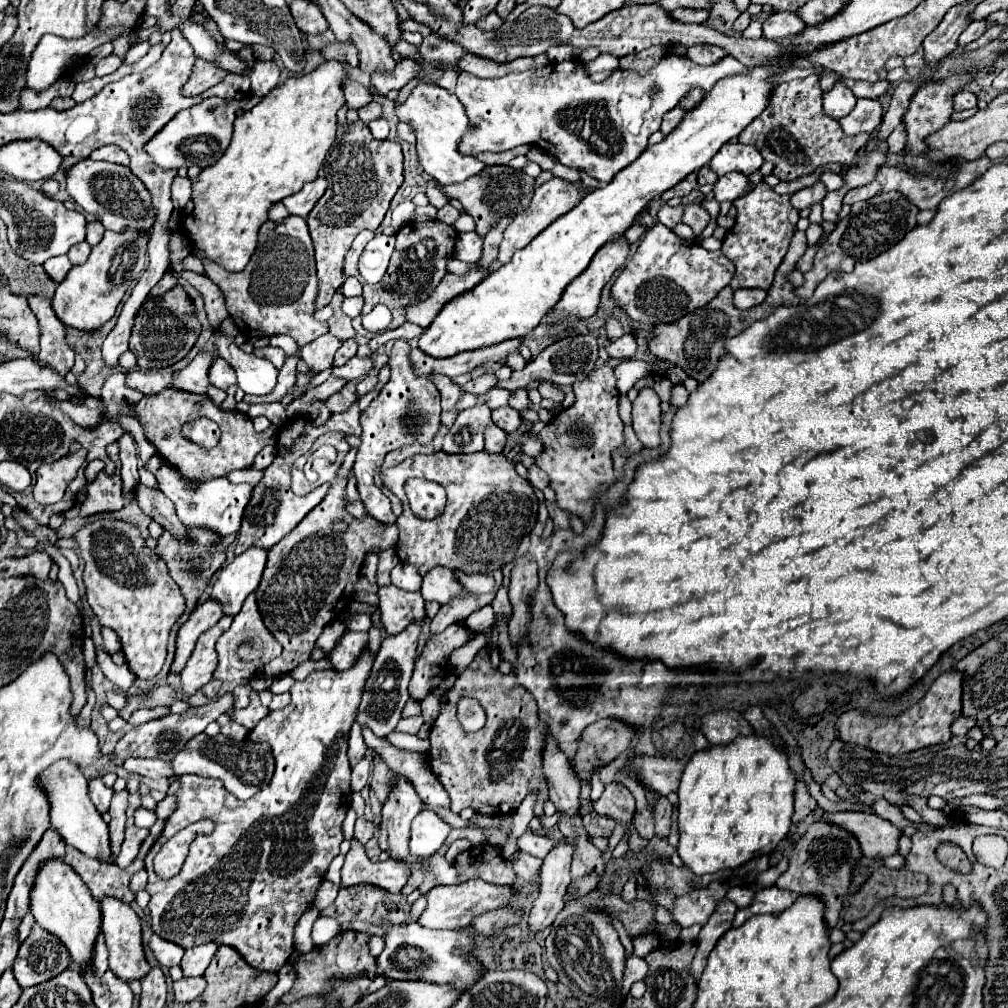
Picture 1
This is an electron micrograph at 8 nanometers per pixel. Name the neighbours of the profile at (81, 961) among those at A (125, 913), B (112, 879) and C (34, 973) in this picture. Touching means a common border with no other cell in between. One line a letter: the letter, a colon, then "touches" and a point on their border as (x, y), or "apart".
A: touches (101, 916)
B: touches (80, 878)
C: touches (58, 940)

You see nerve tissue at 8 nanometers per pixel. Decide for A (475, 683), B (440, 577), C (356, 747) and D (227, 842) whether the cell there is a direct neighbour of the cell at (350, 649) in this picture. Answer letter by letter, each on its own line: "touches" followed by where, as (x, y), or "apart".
A: apart
B: apart
C: apart
D: touches (352, 665)

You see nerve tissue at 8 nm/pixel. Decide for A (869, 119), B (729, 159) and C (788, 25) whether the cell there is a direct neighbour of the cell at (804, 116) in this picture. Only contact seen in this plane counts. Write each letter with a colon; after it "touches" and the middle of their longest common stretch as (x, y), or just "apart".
A: touches (849, 134)
B: touches (754, 146)
C: apart

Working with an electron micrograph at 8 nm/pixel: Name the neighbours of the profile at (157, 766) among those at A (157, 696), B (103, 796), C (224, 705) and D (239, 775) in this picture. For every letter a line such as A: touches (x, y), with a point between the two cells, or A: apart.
A: apart
B: apart
C: touches (148, 757)
D: touches (172, 770)

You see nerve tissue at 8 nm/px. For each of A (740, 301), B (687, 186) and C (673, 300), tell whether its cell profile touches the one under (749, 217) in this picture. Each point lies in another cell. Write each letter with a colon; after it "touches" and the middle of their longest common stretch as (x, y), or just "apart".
A: touches (750, 288)
B: apart
C: touches (731, 263)

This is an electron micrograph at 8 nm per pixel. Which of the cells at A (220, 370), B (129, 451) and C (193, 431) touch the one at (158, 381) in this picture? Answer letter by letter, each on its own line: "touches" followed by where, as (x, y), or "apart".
A: apart
B: apart
C: apart

